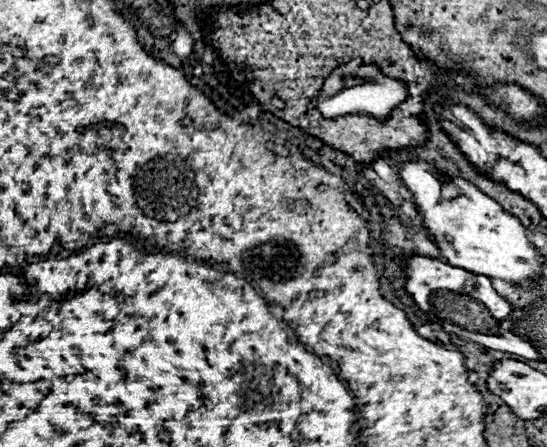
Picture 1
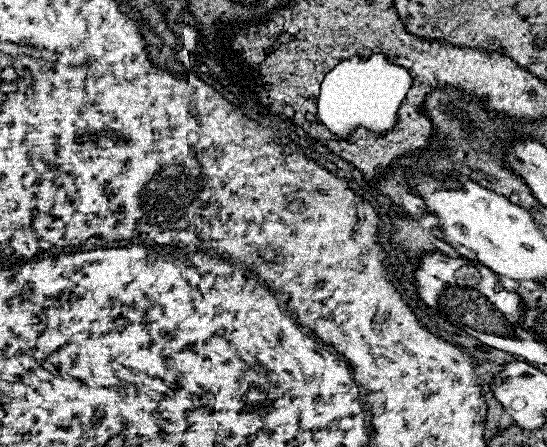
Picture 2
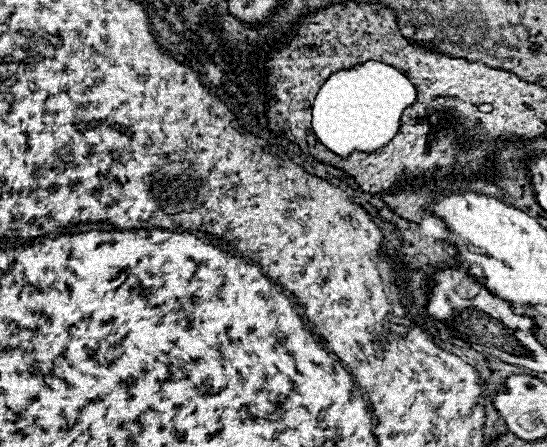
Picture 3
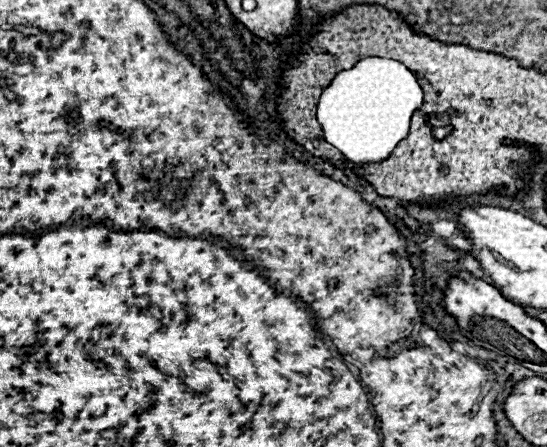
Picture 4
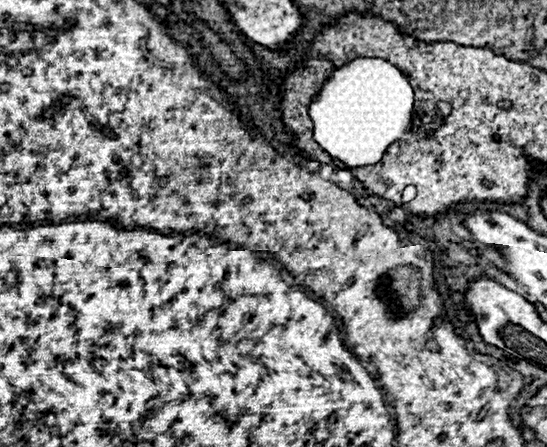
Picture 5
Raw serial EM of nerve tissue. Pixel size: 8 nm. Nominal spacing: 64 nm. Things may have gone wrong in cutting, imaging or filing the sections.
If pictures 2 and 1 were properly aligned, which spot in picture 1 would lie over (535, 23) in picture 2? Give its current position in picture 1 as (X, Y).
(538, 39)

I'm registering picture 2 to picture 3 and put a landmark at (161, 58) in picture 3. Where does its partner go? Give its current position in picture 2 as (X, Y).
(161, 68)

